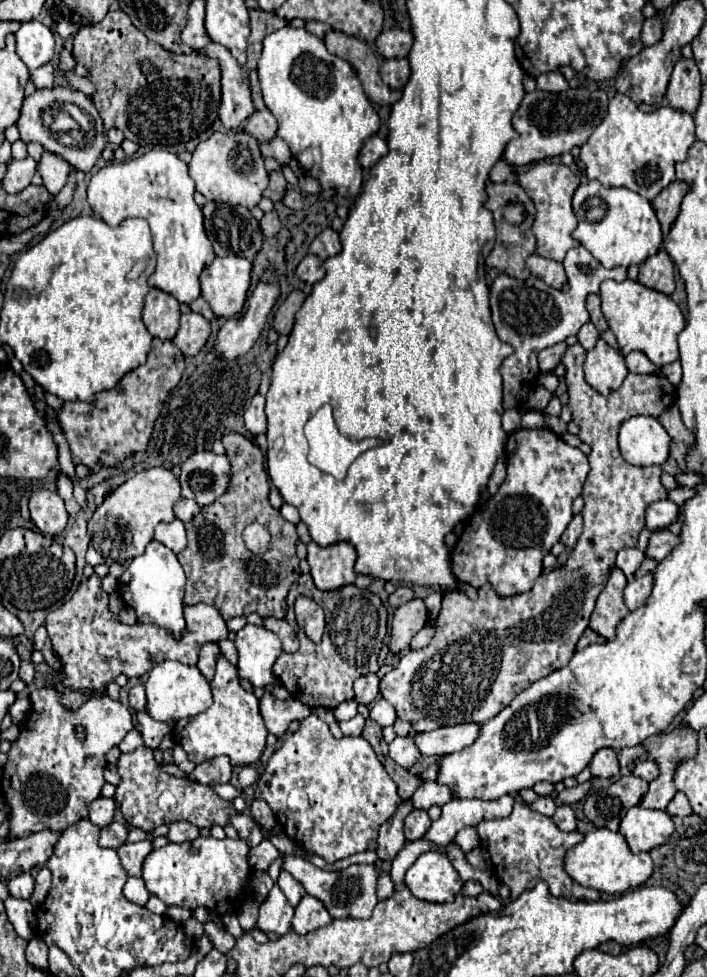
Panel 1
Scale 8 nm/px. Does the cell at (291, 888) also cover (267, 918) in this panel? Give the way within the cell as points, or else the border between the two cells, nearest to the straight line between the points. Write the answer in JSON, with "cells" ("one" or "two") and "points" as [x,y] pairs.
{"cells":"two","points":[[276,884],[282,890],[282,893],[284,893],[286,899],[288,899],[288,901],[290,902],[290,905],[294,906],[295,908]]}

